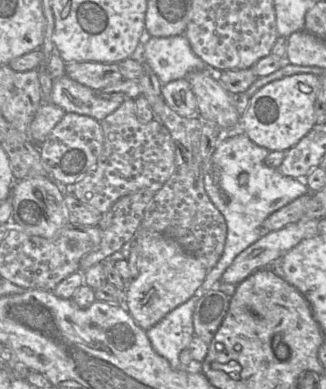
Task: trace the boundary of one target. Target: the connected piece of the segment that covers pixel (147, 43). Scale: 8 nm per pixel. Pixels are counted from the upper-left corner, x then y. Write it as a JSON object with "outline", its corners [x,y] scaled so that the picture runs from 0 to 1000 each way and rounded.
{"outline":[[[445,44],[445,95],[436,111],[436,149],[460,167],[460,172],[488,198],[500,219],[543,203],[571,201],[571,195],[583,190],[589,183],[626,180],[635,175],[632,162],[607,141],[595,136],[577,98],[564,87],[521,95],[469,95],[448,90],[451,85],[448,85],[448,44]]]}

